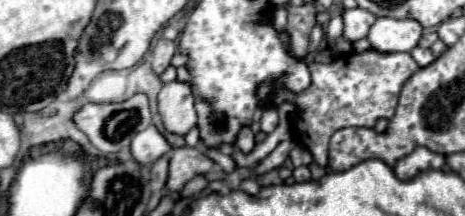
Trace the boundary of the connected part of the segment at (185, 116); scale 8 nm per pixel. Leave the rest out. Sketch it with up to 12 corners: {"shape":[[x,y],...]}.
{"shape":[[173,80],[159,92],[159,114],[169,132],[197,124],[189,82]]}

